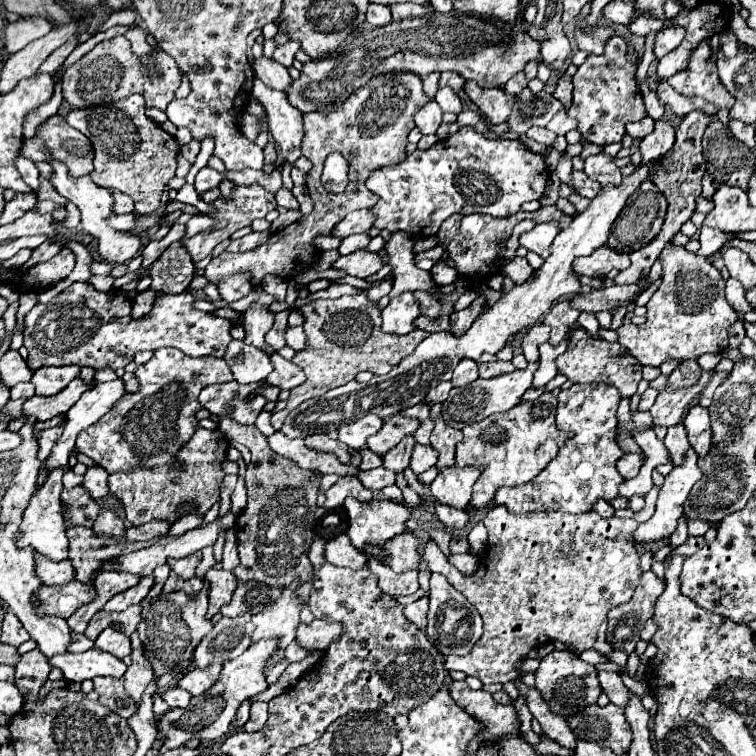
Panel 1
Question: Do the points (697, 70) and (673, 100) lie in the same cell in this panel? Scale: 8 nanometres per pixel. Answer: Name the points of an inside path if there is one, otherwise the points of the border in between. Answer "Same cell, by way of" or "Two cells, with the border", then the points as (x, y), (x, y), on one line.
Two cells, with the border (667, 81), (683, 97), (699, 97), (699, 99), (704, 99), (707, 103), (712, 103), (719, 109)

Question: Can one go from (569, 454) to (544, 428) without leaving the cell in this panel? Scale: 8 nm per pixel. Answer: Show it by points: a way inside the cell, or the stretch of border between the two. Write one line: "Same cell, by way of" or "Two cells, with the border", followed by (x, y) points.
Two cells, with the border (522, 484), (527, 484), (530, 480), (534, 480), (556, 457), (561, 445), (565, 442), (567, 434), (558, 430), (555, 423), (557, 397)

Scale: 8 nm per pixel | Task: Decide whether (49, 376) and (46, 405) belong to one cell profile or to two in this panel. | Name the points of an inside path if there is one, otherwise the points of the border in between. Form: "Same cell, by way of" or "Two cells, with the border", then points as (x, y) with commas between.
Two cells, with the border (35, 395), (55, 396), (56, 394), (62, 392), (62, 390), (65, 390), (70, 385), (70, 382), (74, 380), (74, 378), (78, 377)

